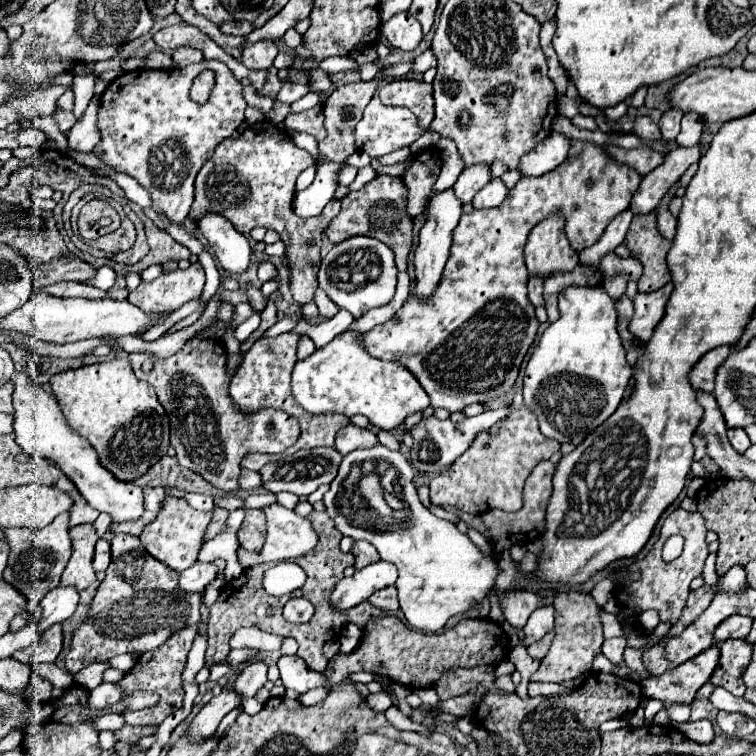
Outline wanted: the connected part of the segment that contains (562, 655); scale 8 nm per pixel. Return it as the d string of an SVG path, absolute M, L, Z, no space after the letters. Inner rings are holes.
M575 590L559 592L555 596L555 638L553 638L553 644L551 644L547 656L541 660L541 668L531 676L531 680L535 680L535 682L565 682L565 680L573 680L581 672L591 670L593 656L599 652L603 640L605 638L603 638L603 628L601 628L601 622L599 622L599 606L591 598L591 594L575 592Z

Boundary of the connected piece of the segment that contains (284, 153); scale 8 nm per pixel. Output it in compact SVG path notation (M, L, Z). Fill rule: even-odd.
M263 120L259 126L247 128L239 138L225 138L207 164L199 170L195 180L195 202L189 212L191 218L203 212L223 214L239 232L247 234L247 226L265 226L279 232L287 244L287 262L291 266L291 294L297 304L313 302L317 284L317 272L321 264L319 240L327 224L341 210L341 201L332 200L319 216L301 218L293 212L291 200L295 192L297 176L313 164L309 152L295 146L291 136L275 124Z

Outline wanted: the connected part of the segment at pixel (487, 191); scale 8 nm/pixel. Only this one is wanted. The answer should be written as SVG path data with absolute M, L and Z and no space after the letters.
M499 178L491 180L481 192L477 192L477 196L473 198L473 206L477 210L481 210L481 208L495 208L495 206L503 204L507 194L509 194L509 190L503 184L503 180L499 180Z

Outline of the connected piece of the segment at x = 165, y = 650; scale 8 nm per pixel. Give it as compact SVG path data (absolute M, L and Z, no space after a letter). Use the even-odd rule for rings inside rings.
M189 626L189 628L177 630L165 644L161 644L161 648L155 648L151 652L145 652L137 660L137 664L119 680L119 688L123 690L123 698L125 696L131 696L135 690L149 690L149 692L157 692L159 694L157 706L123 714L127 724L135 724L135 726L141 726L141 724L161 724L165 720L165 714L171 714L177 708L181 708L181 702L183 702L181 672L185 668L187 654L191 650L191 644L193 644L195 636L197 636L197 626Z

